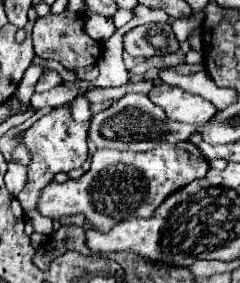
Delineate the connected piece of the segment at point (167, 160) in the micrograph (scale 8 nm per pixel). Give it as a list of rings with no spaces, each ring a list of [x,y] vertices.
[[[191,142],[159,144],[151,152],[121,152],[101,148],[91,158],[91,170],[77,180],[63,184],[51,182],[41,190],[37,210],[49,218],[61,218],[67,214],[85,214],[87,222],[107,232],[113,224],[133,216],[151,216],[155,208],[173,192],[189,182],[203,178],[209,170],[209,162],[203,160],[201,150]]]

